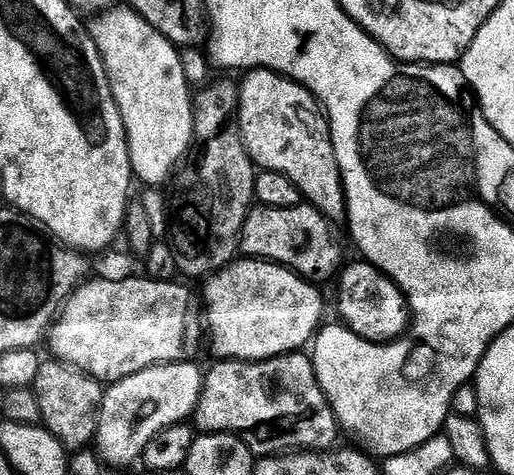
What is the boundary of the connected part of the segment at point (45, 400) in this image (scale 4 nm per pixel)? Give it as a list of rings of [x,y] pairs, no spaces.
[[[57,358],[43,359],[33,387],[40,398],[42,424],[71,453],[89,449],[98,438],[104,385],[84,370]]]

